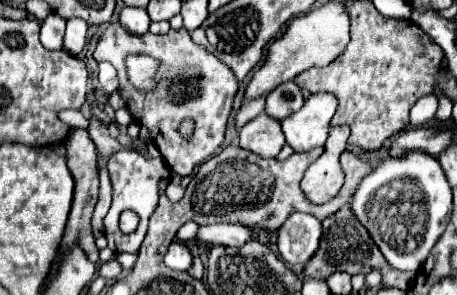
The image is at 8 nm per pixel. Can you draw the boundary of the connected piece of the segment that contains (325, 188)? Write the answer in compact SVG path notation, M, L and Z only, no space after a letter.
M348 125L332 127L328 141L324 145L324 153L306 169L302 179L302 191L312 203L326 203L340 191L344 175L340 171L338 157L346 149L348 137Z

